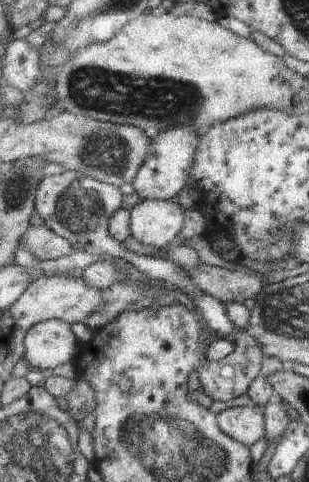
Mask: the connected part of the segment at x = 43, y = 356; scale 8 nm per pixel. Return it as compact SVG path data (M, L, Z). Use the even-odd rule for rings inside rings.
M63 320L42 321L19 337L25 348L24 358L40 370L76 361L80 341L72 325Z

